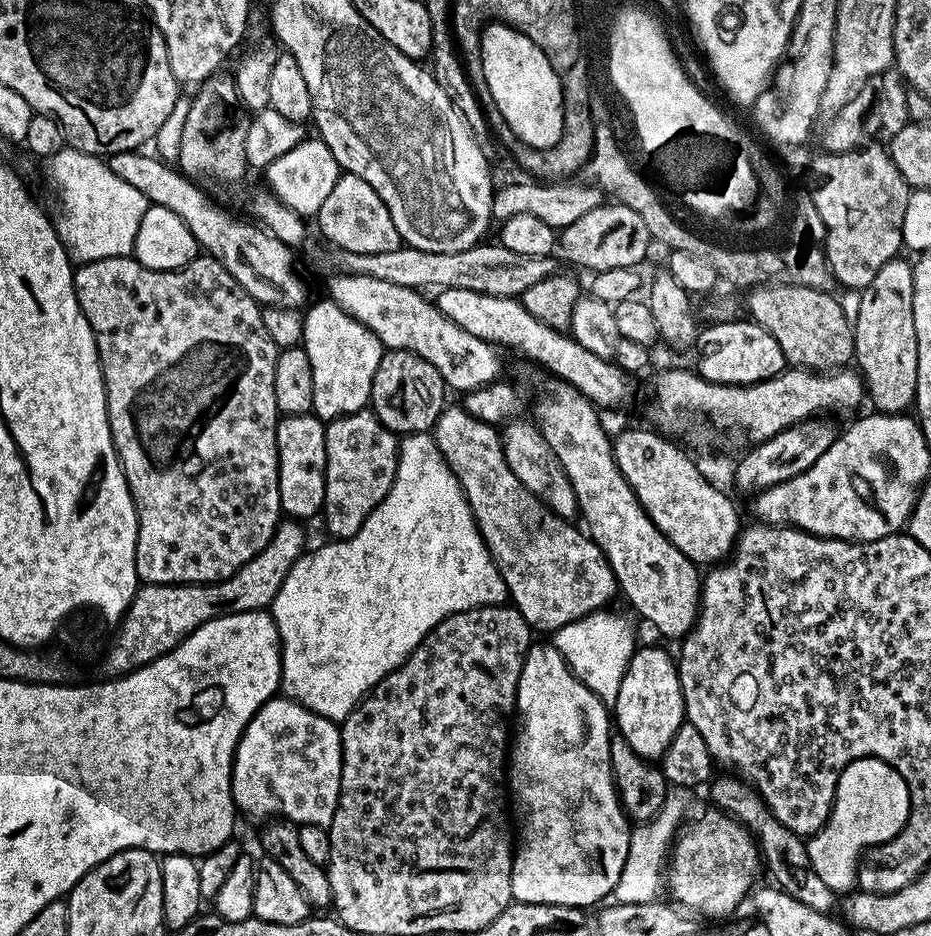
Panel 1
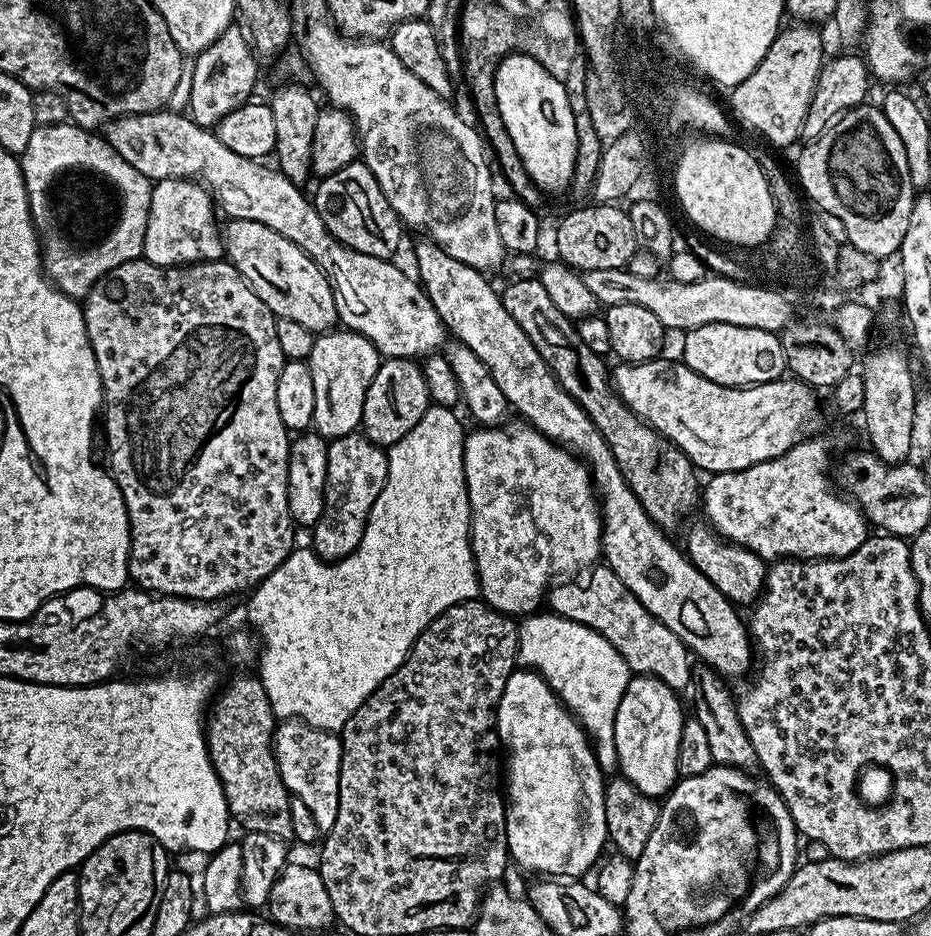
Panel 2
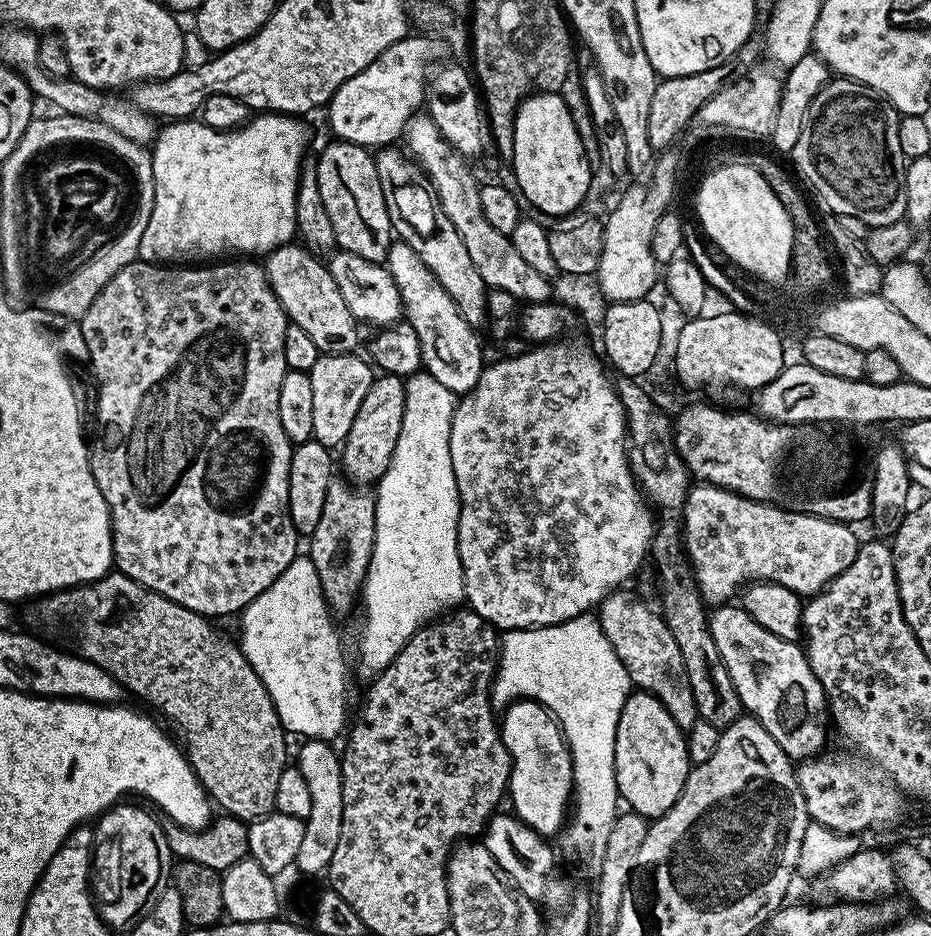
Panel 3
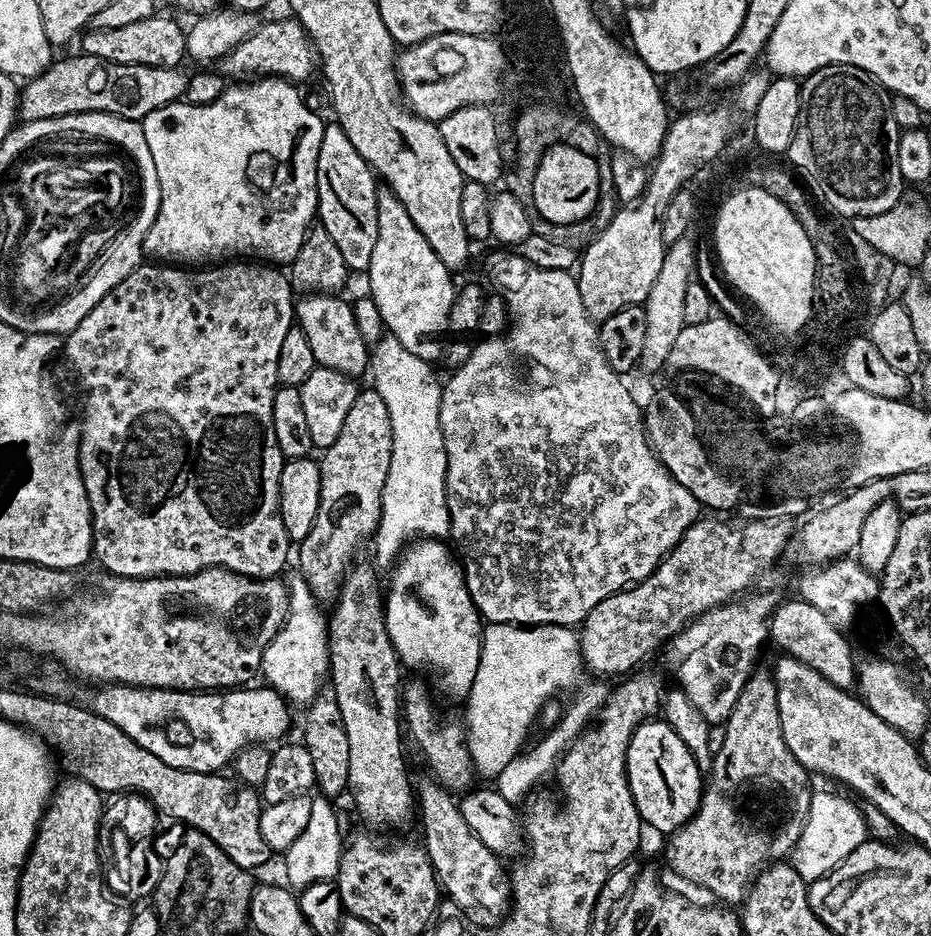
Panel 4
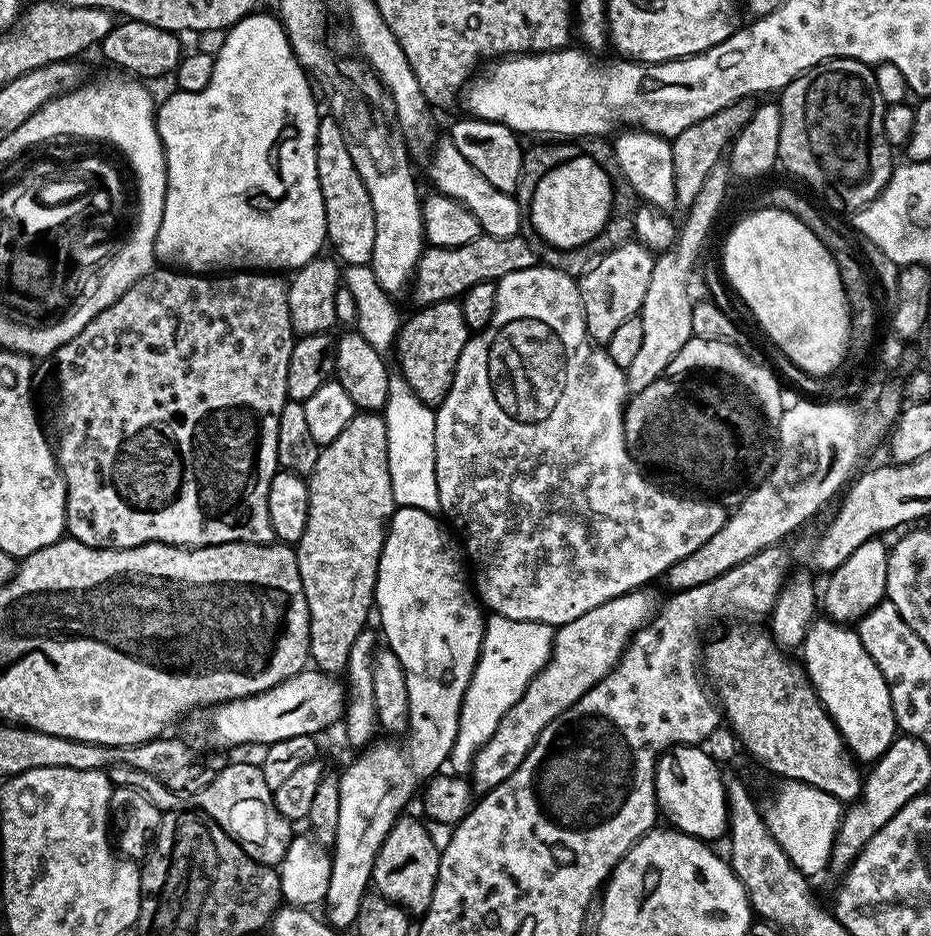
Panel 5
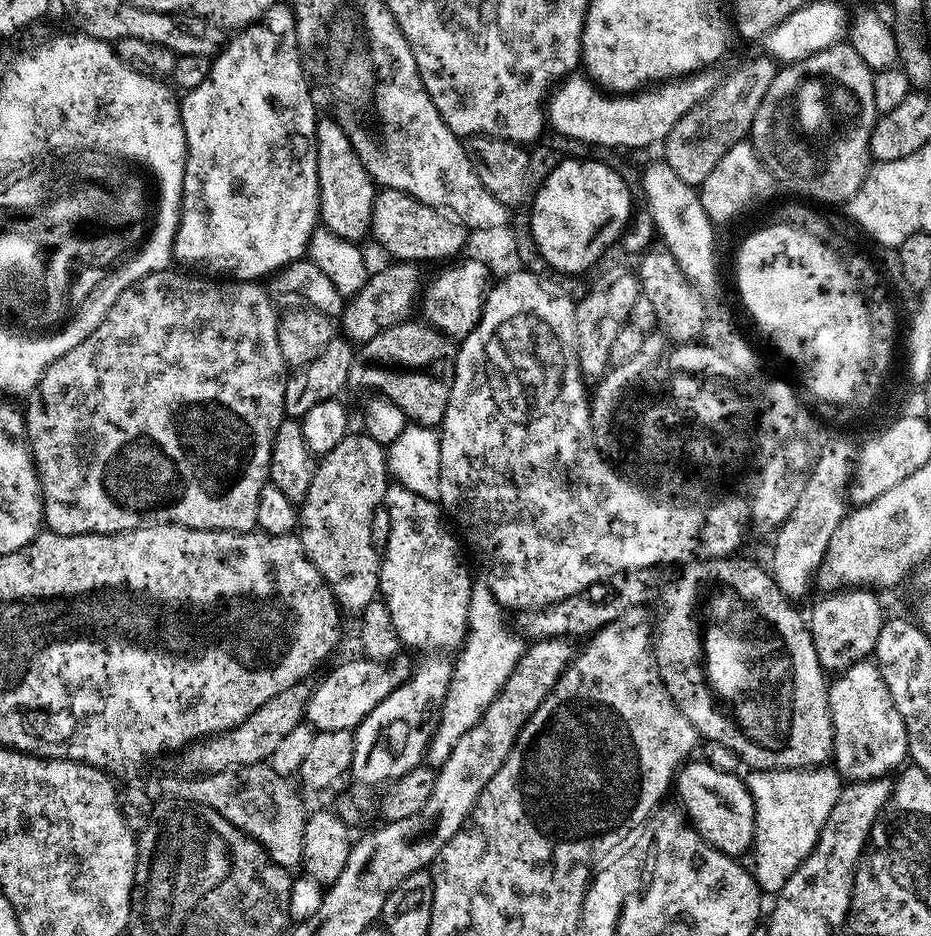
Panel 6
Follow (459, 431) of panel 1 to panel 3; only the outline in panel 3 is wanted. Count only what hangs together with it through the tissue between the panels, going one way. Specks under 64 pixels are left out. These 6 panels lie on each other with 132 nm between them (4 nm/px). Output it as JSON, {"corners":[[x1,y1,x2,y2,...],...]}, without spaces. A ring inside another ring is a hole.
{"corners":[[617,590,598,605,598,619,610,646,614,646,618,658,622,658,629,681,639,691,657,696,680,729,692,728,698,719,694,690,690,690,690,678,686,678,682,650,678,650,678,642,674,642,674,634,670,634,663,615,631,596,628,590]]}

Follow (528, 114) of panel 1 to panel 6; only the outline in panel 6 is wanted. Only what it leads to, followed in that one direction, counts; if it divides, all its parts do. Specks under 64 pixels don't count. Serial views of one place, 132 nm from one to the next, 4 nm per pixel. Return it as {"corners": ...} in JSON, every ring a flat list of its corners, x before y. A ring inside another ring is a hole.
{"corners":[[564,158,536,191,532,206,532,232,534,242,556,274,580,274,591,269,624,234,634,215,634,203,627,183,618,172,602,161]]}

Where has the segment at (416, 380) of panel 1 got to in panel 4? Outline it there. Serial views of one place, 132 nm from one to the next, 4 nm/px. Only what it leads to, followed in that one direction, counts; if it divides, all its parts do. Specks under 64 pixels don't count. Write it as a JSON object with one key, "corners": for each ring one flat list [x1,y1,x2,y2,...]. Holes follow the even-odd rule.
{"corners":[[375,387,357,391,354,406,342,422,342,431,330,447,323,449,318,463,322,474,322,492,318,494,318,514,310,534,299,541,299,575,308,583,317,601,335,601,344,575,357,559,356,551,371,541,380,525,380,499,390,470,392,457,392,427,390,410,382,402],[356,556,356,557,355,557]]}

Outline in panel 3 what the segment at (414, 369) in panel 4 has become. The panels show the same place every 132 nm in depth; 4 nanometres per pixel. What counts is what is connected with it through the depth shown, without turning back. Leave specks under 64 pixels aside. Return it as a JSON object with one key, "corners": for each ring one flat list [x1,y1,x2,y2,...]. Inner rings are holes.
{"corners":[[423,370,407,377,404,380,404,389,406,390,406,410,402,414,402,434,398,434,398,446,394,446,394,458,390,458,390,466,386,470,386,474,374,488,376,497,376,537,374,538,374,550,370,558,368,573,364,579,364,591,362,593,362,608,364,604,365,620,364,629,360,632,360,660,372,671,372,674,379,673,390,663,404,649,408,639,419,628,423,628,433,618,439,617,445,610,456,606,451,606,451,604,461,603,464,600,464,571,462,570,462,562,458,554,460,495,458,494,458,482,454,478,454,462,450,462,450,426,454,418,458,396,457,393,446,390,446,386,442,386,442,382,438,382,432,375]]}

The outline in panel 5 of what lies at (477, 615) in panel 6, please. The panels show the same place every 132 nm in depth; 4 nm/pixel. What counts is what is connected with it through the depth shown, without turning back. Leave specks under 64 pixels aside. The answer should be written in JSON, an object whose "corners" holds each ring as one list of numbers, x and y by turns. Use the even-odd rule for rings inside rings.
{"corners":[[495,614,489,615,484,622,484,641,480,647,480,657,470,686,462,698,458,734,454,738,452,753,448,756,451,771,464,774,469,771,476,757,476,752,490,742,498,722,522,698,526,686,548,665,552,653,553,625,542,622,526,622]]}

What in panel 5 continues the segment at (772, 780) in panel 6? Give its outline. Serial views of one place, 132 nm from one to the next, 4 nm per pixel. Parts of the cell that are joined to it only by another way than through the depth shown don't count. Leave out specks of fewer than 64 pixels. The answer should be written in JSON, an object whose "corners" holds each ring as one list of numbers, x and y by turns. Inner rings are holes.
{"corners":[[797,780,787,781,782,786,768,810,765,809,767,828,795,868,804,876,814,878,831,863,833,840,844,813,843,803,830,793]]}

